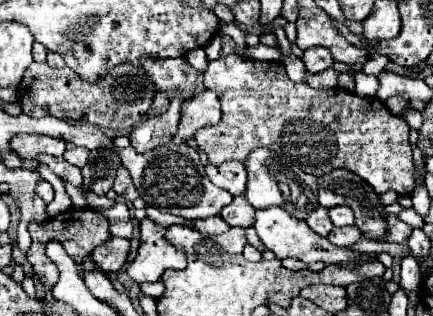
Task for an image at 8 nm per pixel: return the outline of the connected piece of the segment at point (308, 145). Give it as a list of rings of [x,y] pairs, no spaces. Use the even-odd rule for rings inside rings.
[[[221,54],[215,62],[209,62],[209,68],[207,68],[207,72],[205,72],[203,84],[205,84],[207,90],[215,90],[217,96],[219,96],[219,102],[221,102],[221,120],[219,120],[219,124],[215,124],[215,126],[211,126],[211,128],[201,128],[201,130],[197,130],[195,136],[193,136],[195,142],[197,142],[197,146],[207,152],[209,162],[213,162],[213,164],[223,164],[223,162],[227,162],[227,160],[245,160],[245,158],[249,156],[249,152],[253,152],[255,148],[271,148],[271,150],[275,150],[277,154],[291,158],[291,160],[297,162],[307,174],[313,174],[313,176],[329,174],[329,172],[335,170],[335,168],[347,168],[347,170],[355,172],[361,180],[365,180],[377,194],[383,194],[383,192],[387,192],[387,190],[395,190],[397,194],[405,196],[405,194],[411,194],[411,192],[413,192],[413,188],[415,188],[413,168],[415,168],[415,166],[413,166],[411,144],[409,144],[409,124],[407,124],[401,116],[391,114],[391,112],[387,110],[387,106],[385,106],[381,100],[377,100],[375,96],[373,96],[373,98],[361,98],[361,96],[357,96],[357,94],[353,94],[353,92],[347,92],[347,90],[343,90],[343,88],[339,88],[339,86],[329,88],[329,90],[315,90],[315,88],[307,86],[305,82],[291,82],[291,80],[287,78],[287,72],[285,72],[285,68],[283,68],[281,62],[259,62],[259,60],[243,58],[243,56],[239,56],[239,54]]]

